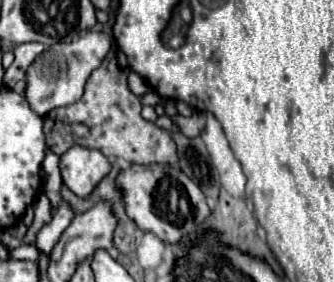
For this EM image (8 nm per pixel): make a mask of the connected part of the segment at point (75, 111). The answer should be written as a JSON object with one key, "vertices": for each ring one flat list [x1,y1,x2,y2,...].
{"vertices":[[111,48,105,56,103,64,91,72,85,94,75,104,51,110,45,122,45,140,47,148,55,154,67,152,71,146,85,146,97,148,107,158,123,158,135,166,149,166,149,164,177,164,177,148,171,140,171,134,153,122,141,118,141,100,127,88,127,74,129,64,127,56,119,48]]}

